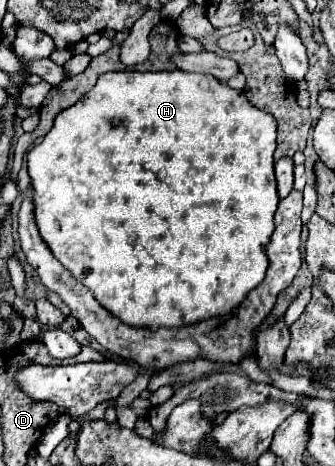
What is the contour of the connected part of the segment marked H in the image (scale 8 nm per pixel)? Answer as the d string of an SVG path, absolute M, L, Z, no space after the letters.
M124 70L124 72L108 72L104 76L100 76L100 80L96 82L96 86L82 98L78 100L74 106L66 108L56 120L52 130L44 136L44 140L40 144L36 144L30 152L28 152L28 174L32 180L32 190L34 190L34 220L36 226L40 230L42 240L46 242L46 246L50 248L50 252L54 254L54 258L68 270L72 272L72 276L76 276L76 280L82 280L82 284L86 288L92 290L92 294L96 296L98 304L104 304L104 308L108 308L108 312L112 312L114 316L118 316L120 320L124 320L124 324L132 324L136 328L182 328L188 324L198 324L200 320L210 320L212 316L224 316L224 312L232 312L232 308L236 308L236 304L240 304L240 300L244 300L244 296L248 296L248 292L260 284L260 280L264 280L264 272L268 268L268 256L264 256L264 244L268 244L270 236L272 236L272 228L274 228L274 220L272 216L276 214L276 206L278 206L278 190L276 178L274 178L274 148L276 148L276 120L272 114L256 110L242 92L232 90L228 84L220 84L214 76L208 74L188 74L182 70L172 70L172 72L134 72L134 70Z

